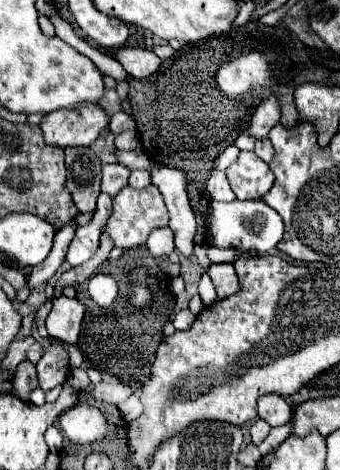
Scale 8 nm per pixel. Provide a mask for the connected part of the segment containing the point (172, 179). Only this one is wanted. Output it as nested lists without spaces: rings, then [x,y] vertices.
[[[153,166],[151,184],[159,188],[169,210],[169,228],[175,232],[175,248],[183,256],[193,256],[193,236],[195,236],[195,214],[189,206],[187,196],[187,176],[177,168]]]

